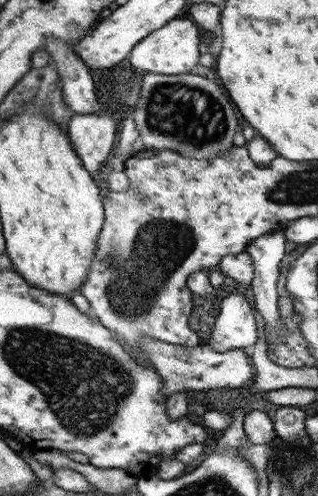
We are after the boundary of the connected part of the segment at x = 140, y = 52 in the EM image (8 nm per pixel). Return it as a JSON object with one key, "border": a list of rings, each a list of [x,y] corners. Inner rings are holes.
{"border":[[[184,17],[174,18],[164,27],[151,32],[130,51],[128,56],[130,64],[142,72],[165,75],[188,74],[199,64],[201,54],[198,51],[198,44],[203,37],[202,30],[192,20]]]}

